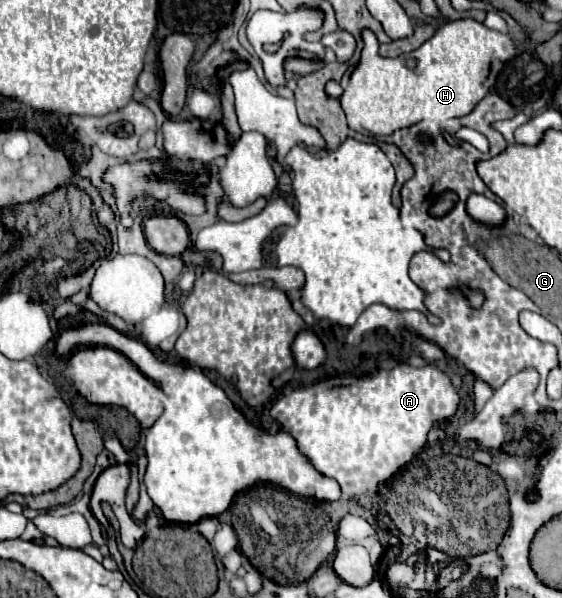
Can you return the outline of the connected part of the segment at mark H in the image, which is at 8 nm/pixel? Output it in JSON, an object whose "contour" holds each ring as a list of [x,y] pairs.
{"contour":[[[474,19],[444,23],[422,47],[396,59],[382,57],[378,47],[376,35],[370,29],[362,29],[360,61],[350,75],[350,89],[360,105],[360,123],[370,135],[390,135],[422,119],[468,115],[490,89],[488,75],[492,63],[496,59],[504,63],[516,55],[510,35],[488,29]]]}

